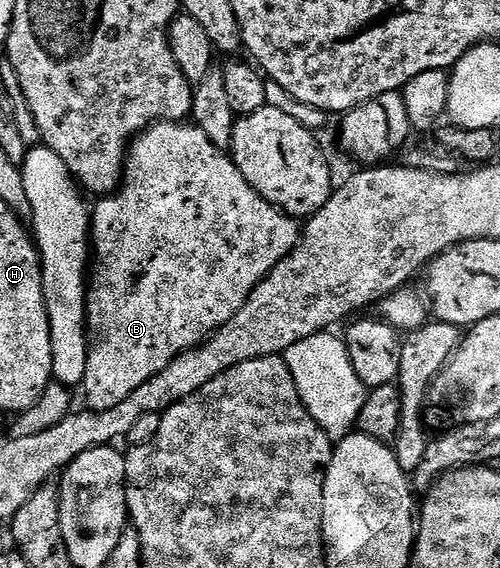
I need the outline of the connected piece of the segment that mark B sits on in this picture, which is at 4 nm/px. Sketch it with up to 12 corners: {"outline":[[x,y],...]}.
{"outline":[[186,120],[92,210],[89,409],[128,400],[298,246]]}

